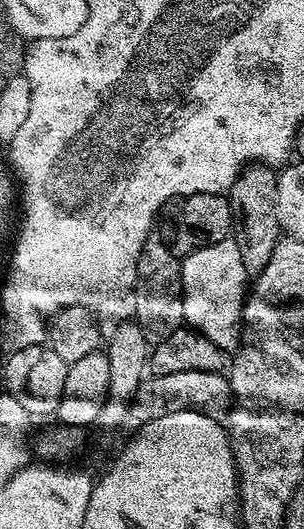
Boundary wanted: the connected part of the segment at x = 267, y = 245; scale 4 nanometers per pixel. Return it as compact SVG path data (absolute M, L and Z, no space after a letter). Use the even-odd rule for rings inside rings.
M251 163L243 169L228 190L230 210L234 212L232 236L236 247L240 247L240 259L244 259L244 271L247 275L264 271L264 263L268 263L276 243L280 240L276 211L277 186L278 173L271 166Z

